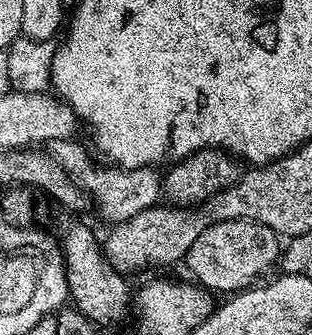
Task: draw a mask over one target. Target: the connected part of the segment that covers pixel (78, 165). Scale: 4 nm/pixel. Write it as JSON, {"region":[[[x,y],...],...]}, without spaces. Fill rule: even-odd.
{"region":[[[58,138],[49,141],[45,145],[45,150],[49,157],[57,161],[57,165],[61,166],[70,179],[87,192],[94,207],[96,205],[100,217],[107,221],[107,224],[114,225],[128,220],[137,213],[158,204],[162,194],[162,176],[156,168],[138,167],[129,170],[114,164],[91,163],[90,148],[87,149],[79,142],[80,140],[77,139]]]}

